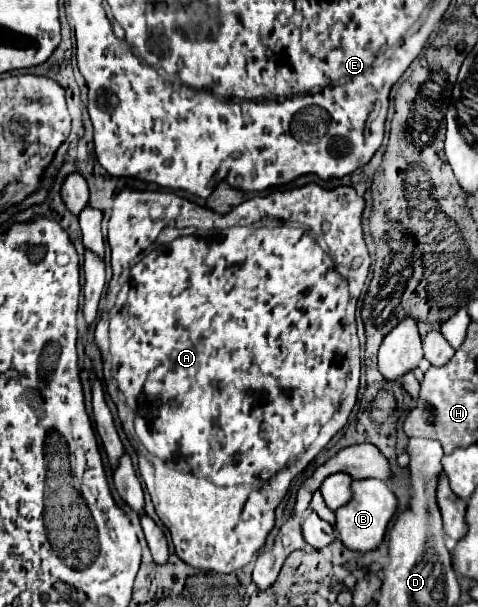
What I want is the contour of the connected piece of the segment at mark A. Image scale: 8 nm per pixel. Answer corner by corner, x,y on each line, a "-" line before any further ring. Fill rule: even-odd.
309,183
309,185
299,187
299,189
289,189
289,191
275,191
275,193
271,193
269,197
260,197
256,195
241,205
233,208
233,211
231,211
229,215
225,215
225,217
221,217
220,214
208,208
202,208
192,201
181,199
181,197
177,197
177,195
173,195
173,193
161,193
161,191
133,191
133,189
125,189
125,191
121,191
121,193
115,197
113,215
111,215
111,219
109,219
107,232
107,242
111,249
113,285
117,285
117,279
119,279
121,271
131,268
131,266
138,262
140,260
140,256
151,245
148,238
151,229
165,229
165,227
173,227
178,224
180,225
180,228
194,227
198,231
200,230
197,235
189,235
189,237
179,237
179,239
175,239
175,241
173,241
173,253
155,251
155,253
147,255
143,261
139,261
139,263
131,269
131,283
129,283
129,285
123,285
123,289
121,289
121,291
119,291
119,295
117,295
117,301
115,301
113,309
109,311
109,315
111,315
111,331
109,331
108,323
101,319
96,323
94,328
94,340
101,352
107,391
109,391
109,395
111,395
113,403
117,405
119,419
123,421
124,432
127,433
127,437
138,455
138,461
149,461
147,458
155,456
161,461
165,461
165,463
171,463
171,465
175,467
175,469
173,469
173,467
155,467
155,469
154,467
139,467
139,471
141,471
142,481
145,483
147,489
149,489
149,493
151,493
151,501
153,501
153,505
155,505
155,511
158,517
165,527
167,527
169,533
171,533
171,539
173,539
173,545
175,545
177,555
179,555
185,563
189,563
189,565
193,565
193,567
201,567
201,569
215,571
215,573
233,573
233,571
239,571
243,565
247,565
247,563
251,561
251,557
255,555
255,551
257,551
257,549
261,549
261,547
265,545
265,539
267,539
269,531
271,531
271,529
273,529
273,525
275,525
275,509
277,509
277,505
281,503
281,499
285,497
285,493
287,493
287,489
289,489
289,483
291,483
291,481
293,481
293,479
295,479
295,477
297,477
297,475
299,475
299,473
309,465
309,461
311,461
311,459
313,459
321,449
324,449
325,445
329,443
329,439
331,439
331,437
333,437
333,435
335,435
335,433
337,433
337,431
347,423
347,417
350,416
351,409
353,409
353,405
355,405
355,401
357,401
357,389
359,389
361,376
360,343
356,328
356,304
365,287
365,282
371,266
371,257
368,252
367,245
365,245
365,241
363,241
363,231
361,231
361,213
363,213
363,209
365,209
365,201
363,201
363,197
359,197
359,195
355,193
355,189
353,189
353,187
337,187
337,189
329,189
329,191
327,191
327,189
323,189
323,187
315,185
315,183
-
263,213
265,213
267,221
277,221
277,223
261,225
261,221
257,221
257,215
261,215
259,219
263,219
-
319,237
327,243
327,247
331,249
331,255
329,255
329,253
325,253
325,249
321,249
321,239
319,239
-
239,483
251,483
251,485
253,485
246,502
245,495
247,495
247,485
241,485
241,487
219,487
219,485
239,485

